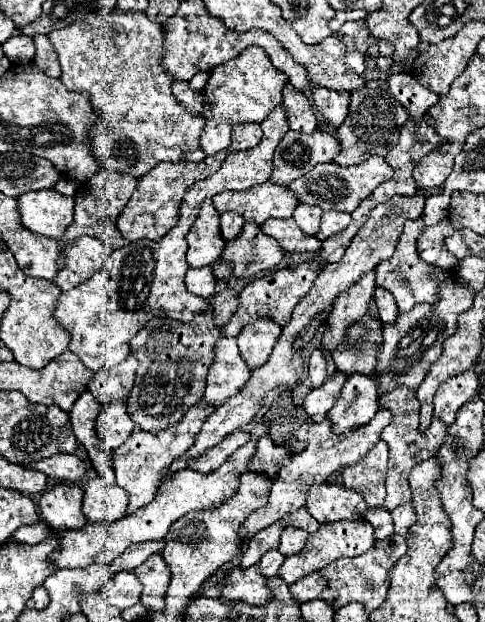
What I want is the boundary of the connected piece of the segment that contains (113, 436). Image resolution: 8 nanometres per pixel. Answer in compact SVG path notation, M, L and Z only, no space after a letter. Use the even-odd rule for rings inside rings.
M110 403L100 409L98 421L96 421L96 433L110 449L120 447L134 429L136 425L126 413L124 403Z

